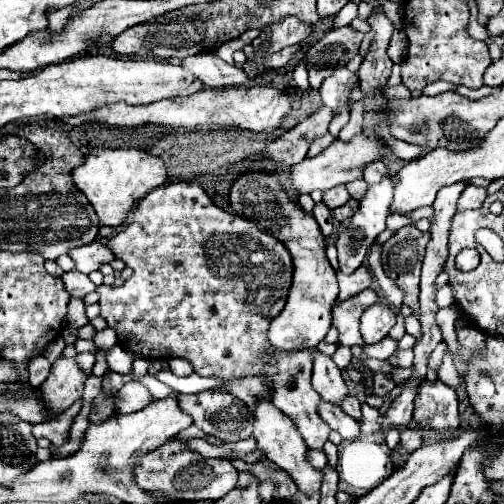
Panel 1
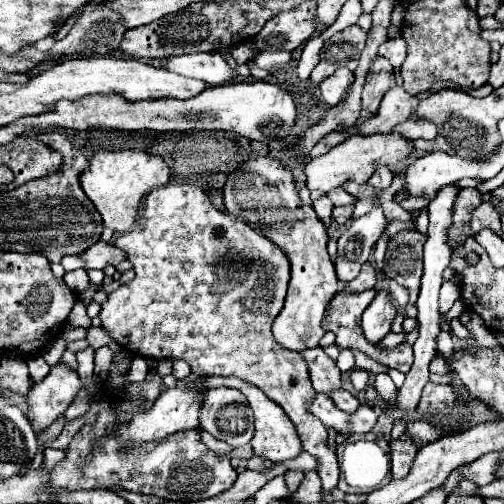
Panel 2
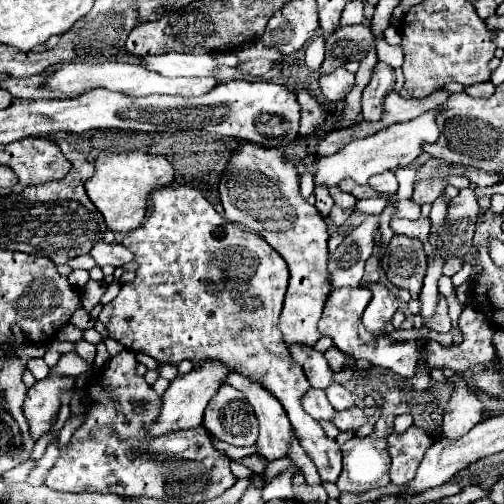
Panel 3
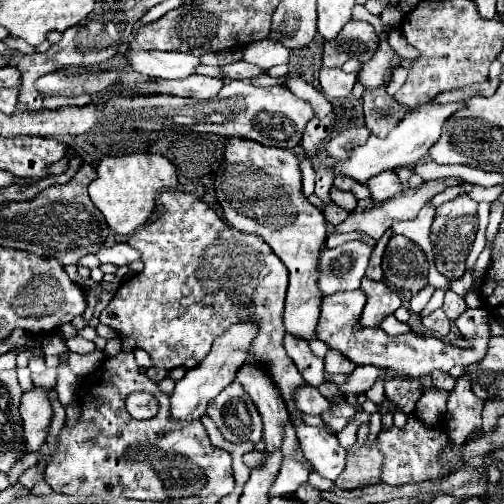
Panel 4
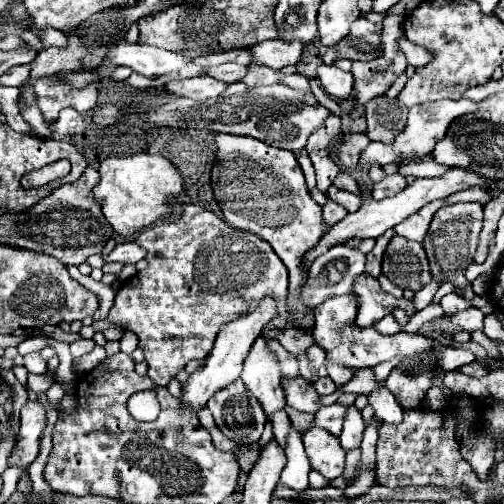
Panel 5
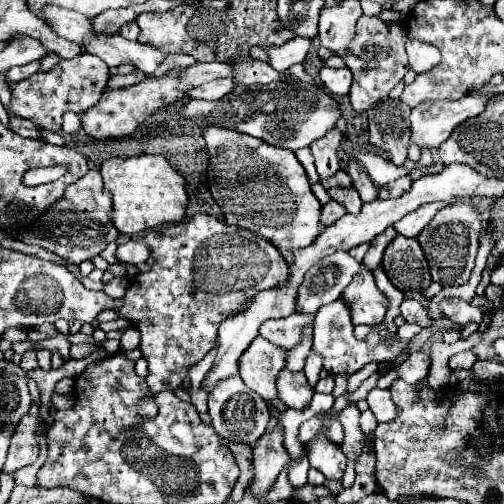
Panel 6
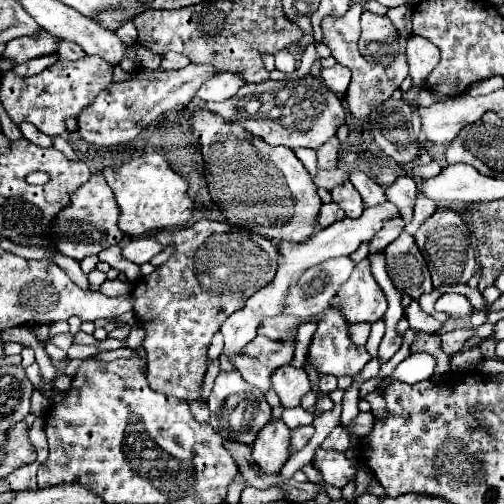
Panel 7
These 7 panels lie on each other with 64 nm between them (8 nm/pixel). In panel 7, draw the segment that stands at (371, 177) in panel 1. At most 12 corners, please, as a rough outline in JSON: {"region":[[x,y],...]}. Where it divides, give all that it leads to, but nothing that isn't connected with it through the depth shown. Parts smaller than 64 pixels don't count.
{"region":[[402,174],[386,188],[386,198],[398,206],[404,222],[414,216],[416,184]]}

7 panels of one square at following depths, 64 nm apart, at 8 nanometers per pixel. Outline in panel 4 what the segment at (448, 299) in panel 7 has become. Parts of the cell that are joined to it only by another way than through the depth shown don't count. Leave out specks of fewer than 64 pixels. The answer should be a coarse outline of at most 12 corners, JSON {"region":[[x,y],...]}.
{"region":[[360,290],[322,298],[316,338],[354,364],[418,378],[486,356],[488,312],[455,323],[472,348],[364,328]]}

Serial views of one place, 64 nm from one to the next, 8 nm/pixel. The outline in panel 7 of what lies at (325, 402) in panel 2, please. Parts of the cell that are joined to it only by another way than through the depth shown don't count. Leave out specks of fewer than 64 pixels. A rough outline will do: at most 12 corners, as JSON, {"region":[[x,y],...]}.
{"region":[[290,364],[270,382],[284,408],[300,406],[310,390],[306,372]]}

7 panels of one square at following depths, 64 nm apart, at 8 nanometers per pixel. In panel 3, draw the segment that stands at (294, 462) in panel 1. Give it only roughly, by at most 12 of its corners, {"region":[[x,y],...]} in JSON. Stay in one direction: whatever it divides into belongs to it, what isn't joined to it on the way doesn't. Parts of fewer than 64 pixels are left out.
{"region":[[232,372],[260,422],[258,454],[286,456],[292,426],[264,386]]}

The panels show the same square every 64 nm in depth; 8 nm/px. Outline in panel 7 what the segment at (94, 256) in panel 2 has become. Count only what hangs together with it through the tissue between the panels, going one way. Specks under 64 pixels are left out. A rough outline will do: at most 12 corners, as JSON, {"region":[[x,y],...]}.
{"region":[[134,238],[122,254],[134,264],[150,262],[164,246],[154,238]]}

